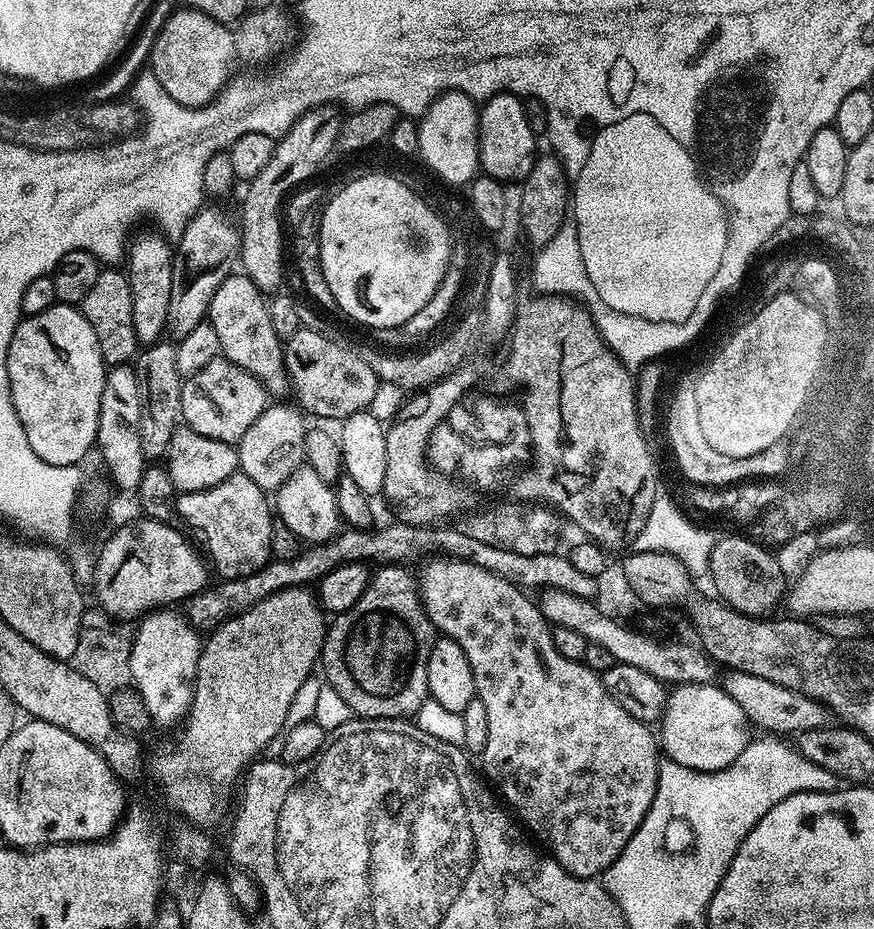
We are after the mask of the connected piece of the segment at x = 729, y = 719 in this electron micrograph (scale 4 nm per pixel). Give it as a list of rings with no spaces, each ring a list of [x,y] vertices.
[[[719,683],[677,684],[668,693],[658,736],[669,759],[696,772],[717,772],[739,760],[754,739],[754,728],[742,706]]]

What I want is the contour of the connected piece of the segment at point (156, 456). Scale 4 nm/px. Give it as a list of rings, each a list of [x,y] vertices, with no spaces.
[[[159,340],[145,347],[138,355],[134,367],[142,398],[142,417],[139,422],[142,452],[145,461],[156,462],[167,455],[170,438],[180,422],[181,386],[183,377],[178,374],[175,345],[168,340]]]

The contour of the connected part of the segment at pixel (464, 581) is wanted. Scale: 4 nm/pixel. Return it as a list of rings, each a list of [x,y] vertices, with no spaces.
[[[451,558],[429,560],[432,561],[421,572],[418,572],[418,587],[420,598],[424,601],[424,613],[432,619],[437,633],[443,634],[447,639],[458,642],[458,646],[462,646],[470,662],[470,670],[474,670],[476,695],[482,702],[482,706],[486,706],[486,722],[490,726],[490,734],[486,737],[486,746],[482,753],[485,772],[483,775],[489,781],[493,780],[491,783],[498,789],[507,807],[522,821],[523,827],[529,833],[537,832],[552,847],[549,848],[551,855],[556,857],[567,872],[573,872],[581,878],[599,877],[622,854],[626,842],[634,838],[638,826],[642,826],[654,802],[654,794],[660,777],[662,752],[658,747],[658,740],[653,729],[638,718],[634,718],[626,710],[622,710],[622,706],[618,706],[618,702],[614,702],[614,698],[606,690],[603,679],[581,662],[586,654],[588,640],[582,638],[578,630],[570,630],[566,626],[551,628],[540,612],[539,603],[533,597],[531,600],[531,595],[527,591],[523,591],[521,596],[472,596],[472,580],[488,580],[488,576],[484,576],[486,570],[482,566]]]

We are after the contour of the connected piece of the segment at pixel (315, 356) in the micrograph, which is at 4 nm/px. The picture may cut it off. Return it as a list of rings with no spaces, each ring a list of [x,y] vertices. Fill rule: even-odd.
[[[307,326],[299,327],[283,341],[283,346],[291,395],[296,395],[295,403],[309,417],[343,422],[350,414],[370,408],[381,381],[374,370],[352,353],[350,348],[343,348],[334,339],[324,338]]]

